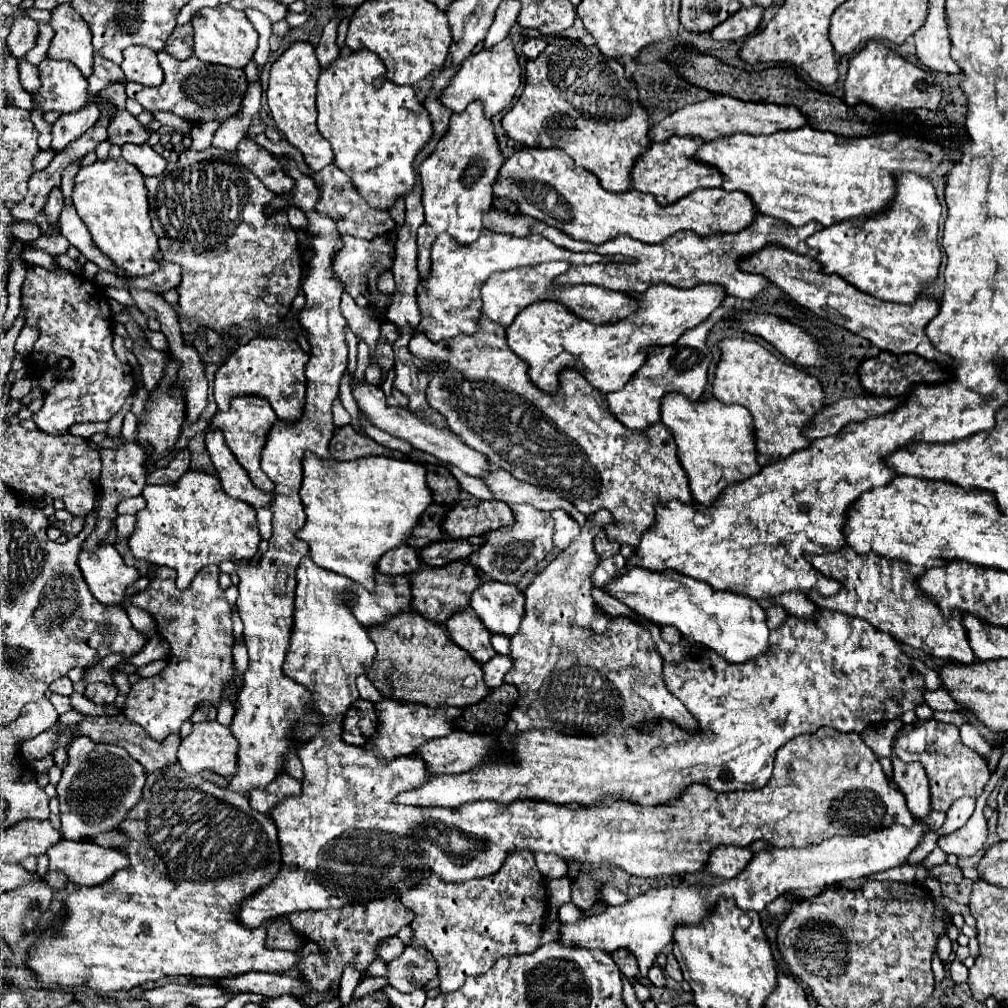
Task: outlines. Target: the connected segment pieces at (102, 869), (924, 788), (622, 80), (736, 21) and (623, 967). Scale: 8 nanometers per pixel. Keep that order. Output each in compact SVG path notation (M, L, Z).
M62 839L60 843L56 843L54 847L48 849L48 857L50 857L50 871L62 871L70 877L72 883L76 885L100 885L104 881L108 881L118 869L128 869L130 867L130 857L126 853L122 853L120 849L114 847L100 847L94 841L66 841Z
M892 757L894 781L906 797L906 805L914 817L926 817L932 811L930 805L930 783L924 767L920 763L904 763Z
M558 37L536 59L526 63L526 85L512 109L502 117L502 127L510 139L526 147L560 147L576 165L594 173L600 185L612 193L632 189L632 165L642 151L648 151L648 113L638 101L636 87L626 79L624 65L606 59L594 45L586 47L578 39Z
M742 7L740 11L736 11L736 15L730 15L724 23L714 27L712 37L724 39L724 41L734 41L734 39L746 37L756 31L756 27L762 19L762 13L764 13L762 7L752 7L752 9Z
M620 949L620 951L614 951L612 957L614 957L616 965L620 967L620 971L622 971L628 979L634 979L634 977L636 977L636 957L634 957L630 951Z

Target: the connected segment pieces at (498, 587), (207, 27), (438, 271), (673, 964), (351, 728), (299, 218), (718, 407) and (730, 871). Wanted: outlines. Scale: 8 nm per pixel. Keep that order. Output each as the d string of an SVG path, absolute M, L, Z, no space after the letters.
M484 581L472 593L470 605L492 633L516 635L524 619L524 591L512 583Z
M230 5L204 7L192 15L194 27L194 55L204 63L218 63L228 67L246 67L258 45L258 31L248 21L244 11L236 11Z
M448 233L438 235L432 245L432 269L430 275L420 281L418 305L422 313L422 321L418 331L422 331L430 341L438 343L442 339L454 337L458 333L474 335L478 331L478 319L482 317L482 299L480 287L488 281L492 273L508 271L524 265L538 265L544 261L570 261L572 265L592 265L592 263L606 263L616 259L620 263L622 255L604 257L598 253L574 253L564 247L554 245L542 235L528 235L528 237L514 237L508 233L482 233L472 245L456 243Z
M668 953L668 963L666 963L666 973L672 977L672 979L676 979L676 981L682 981L682 971L680 971L680 965L678 965L678 961L676 961L676 957L674 957L674 953Z
M358 699L352 703L344 719L344 741L350 745L366 745L378 729L378 711L372 701Z
M290 205L288 209L288 219L290 219L290 225L298 231L306 231L306 225L308 225L308 217L304 215L304 211L300 211L296 205Z
M670 393L662 401L662 423L672 431L678 445L678 459L690 479L694 501L710 507L724 487L760 473L756 461L756 435L752 415L742 405L724 405L718 399L692 403L684 395Z
M724 845L724 847L716 847L716 851L712 851L704 869L722 879L732 879L746 867L746 863L750 859L752 859L752 851L748 847Z

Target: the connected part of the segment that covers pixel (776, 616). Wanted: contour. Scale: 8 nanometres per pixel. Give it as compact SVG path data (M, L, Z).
M770 605L766 609L766 615L768 615L768 627L770 629L780 627L780 623L784 623L784 619L788 617L788 613L784 611L784 607L780 607L780 605Z

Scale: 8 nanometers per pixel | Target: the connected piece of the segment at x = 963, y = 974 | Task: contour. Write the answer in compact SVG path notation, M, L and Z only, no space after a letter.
M958 959L950 963L950 973L952 973L952 979L956 983L966 983L968 981L968 969L964 963L960 963Z

